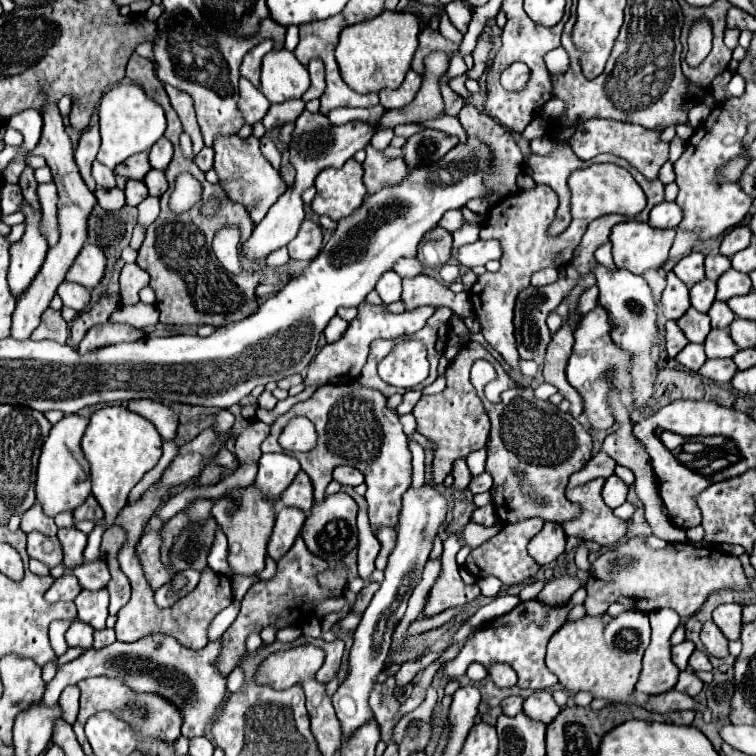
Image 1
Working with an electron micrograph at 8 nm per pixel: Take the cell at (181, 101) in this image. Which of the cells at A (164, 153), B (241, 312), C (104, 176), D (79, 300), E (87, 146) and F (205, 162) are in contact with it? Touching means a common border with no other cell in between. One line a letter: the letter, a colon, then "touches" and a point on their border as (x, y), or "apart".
A: apart
B: touches (173, 107)
C: apart
D: apart
E: apart
F: touches (199, 152)

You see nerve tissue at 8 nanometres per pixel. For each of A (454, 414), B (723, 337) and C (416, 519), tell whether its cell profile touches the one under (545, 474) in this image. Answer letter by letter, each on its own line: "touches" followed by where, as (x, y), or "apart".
A: touches (489, 423)
B: apart
C: apart

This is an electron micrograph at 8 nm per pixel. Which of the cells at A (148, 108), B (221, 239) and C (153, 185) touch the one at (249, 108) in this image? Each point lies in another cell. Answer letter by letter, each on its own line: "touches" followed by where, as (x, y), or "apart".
A: apart
B: apart
C: apart

